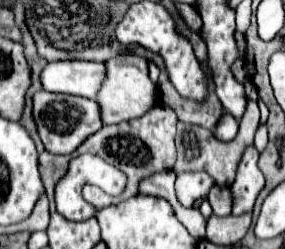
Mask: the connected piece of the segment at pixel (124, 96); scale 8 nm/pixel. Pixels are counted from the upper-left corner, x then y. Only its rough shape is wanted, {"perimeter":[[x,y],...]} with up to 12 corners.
{"perimeter":[[145,59],[107,61],[95,99],[105,125],[135,119],[159,99]]}

